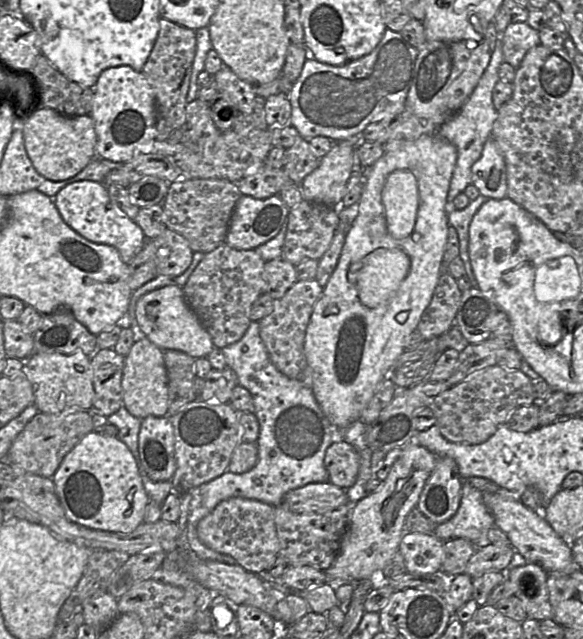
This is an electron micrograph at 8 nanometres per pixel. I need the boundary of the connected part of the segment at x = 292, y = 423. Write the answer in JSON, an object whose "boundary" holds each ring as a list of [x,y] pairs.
{"boundary":[[[251,321],[243,337],[222,348],[222,352],[227,367],[234,370],[238,377],[238,385],[247,389],[253,398],[253,414],[260,426],[256,441],[258,461],[248,472],[232,473],[227,470],[192,490],[187,538],[190,547],[201,559],[233,565],[238,564],[233,557],[216,552],[203,544],[197,534],[199,521],[220,502],[232,497],[253,499],[277,506],[283,496],[293,489],[309,483],[327,482],[329,474],[324,465],[324,457],[327,448],[339,437],[339,429],[326,418],[309,387],[285,376],[272,364],[260,337],[258,321]]]}

